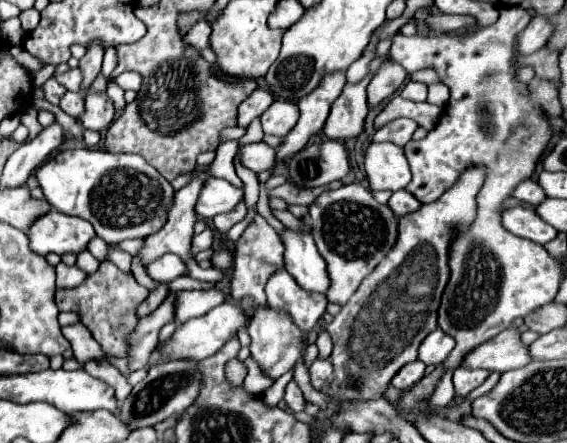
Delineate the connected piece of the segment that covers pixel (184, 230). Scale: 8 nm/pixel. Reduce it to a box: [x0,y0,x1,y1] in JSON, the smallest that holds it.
[137,164,221,282]

